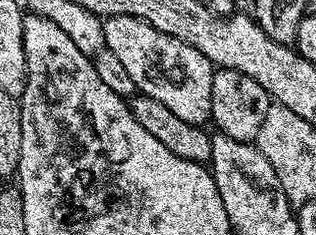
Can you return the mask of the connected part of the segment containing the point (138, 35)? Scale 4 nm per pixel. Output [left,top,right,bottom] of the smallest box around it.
[103,16,214,125]

